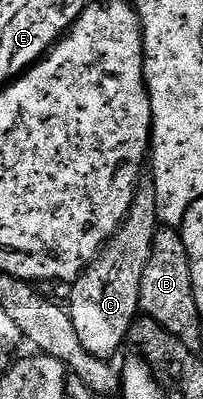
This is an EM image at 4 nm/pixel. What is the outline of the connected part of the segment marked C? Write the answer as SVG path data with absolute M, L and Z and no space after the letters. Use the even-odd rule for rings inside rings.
M145 179L137 186L125 221L101 248L100 255L72 282L70 289L73 290L69 293L67 308L71 323L75 323L75 335L79 335L79 343L83 343L83 347L99 359L107 361L116 358L121 344L126 344L129 328L139 316L139 287L143 283L143 270L151 259L151 243L158 228L155 187L152 180Z

